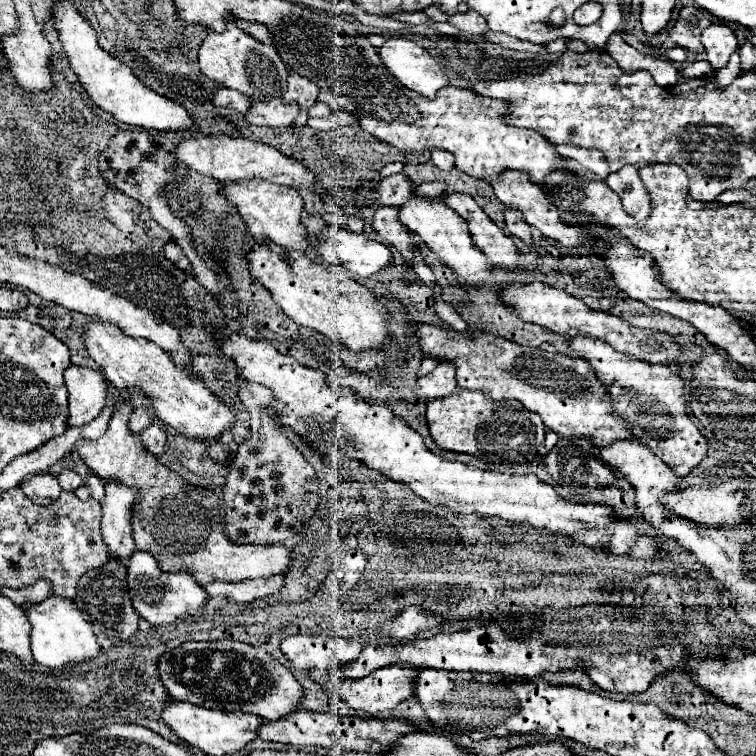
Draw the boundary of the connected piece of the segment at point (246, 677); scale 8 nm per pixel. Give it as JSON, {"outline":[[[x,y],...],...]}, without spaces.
{"outline":[[[234,640],[218,642],[184,642],[172,654],[164,652],[156,664],[162,686],[174,700],[188,700],[208,708],[224,708],[226,712],[256,714],[264,720],[278,720],[298,710],[302,686],[292,672],[276,662],[264,648],[254,648]]]}

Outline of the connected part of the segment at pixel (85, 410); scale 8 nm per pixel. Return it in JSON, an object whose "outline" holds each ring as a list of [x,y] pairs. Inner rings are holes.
{"outline":[[[70,366],[64,372],[64,382],[68,388],[68,426],[94,420],[108,402],[106,380],[96,370]]]}

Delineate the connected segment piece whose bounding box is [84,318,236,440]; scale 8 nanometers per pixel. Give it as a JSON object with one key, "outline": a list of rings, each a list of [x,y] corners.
{"outline":[[[98,318],[86,326],[84,342],[90,356],[102,366],[106,378],[116,388],[138,388],[144,392],[156,416],[186,438],[214,440],[220,438],[222,432],[232,430],[236,416],[230,406],[226,406],[226,402],[208,388],[200,374],[194,374],[190,368],[176,366],[168,352],[164,352],[154,342],[144,338],[130,338],[114,324],[106,324]]]}

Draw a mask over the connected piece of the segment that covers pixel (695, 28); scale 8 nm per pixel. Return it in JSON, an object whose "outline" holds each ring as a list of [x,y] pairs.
{"outline":[[[682,8],[678,14],[678,20],[674,22],[674,26],[670,28],[668,36],[674,44],[688,48],[692,52],[702,52],[702,44],[700,44],[700,32],[716,22],[718,18],[710,16],[708,12],[702,12],[698,8]]]}

